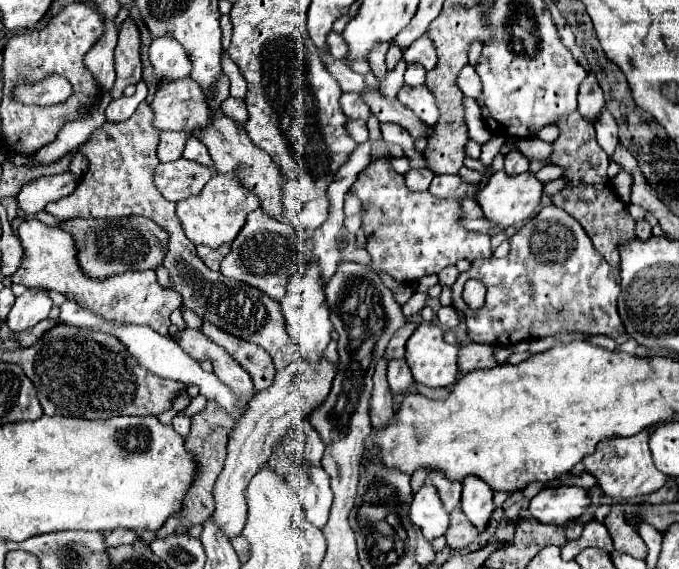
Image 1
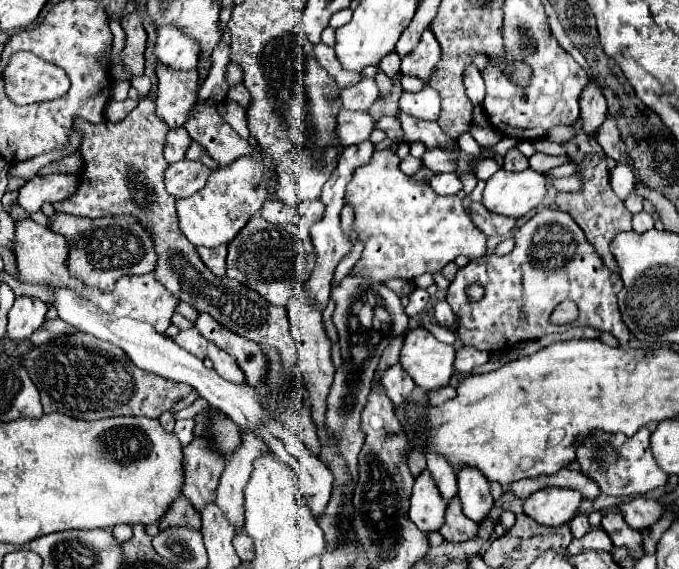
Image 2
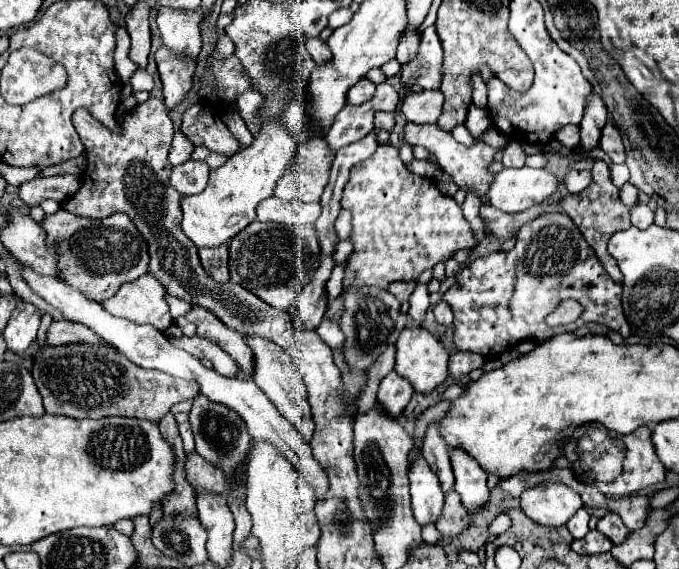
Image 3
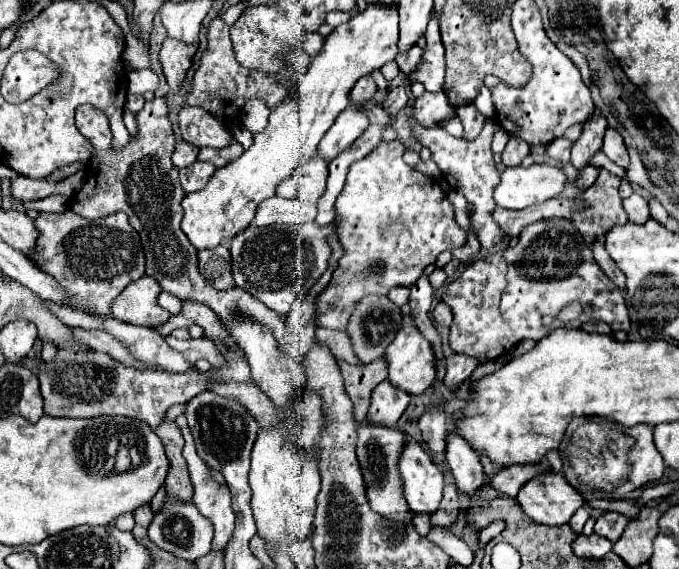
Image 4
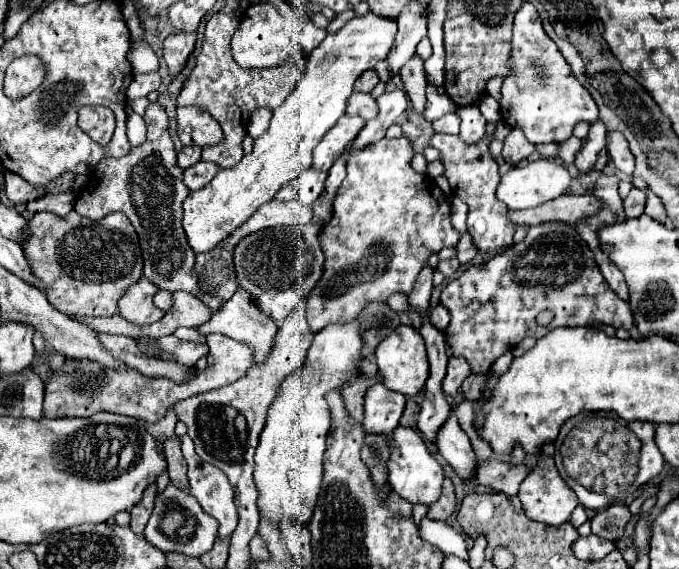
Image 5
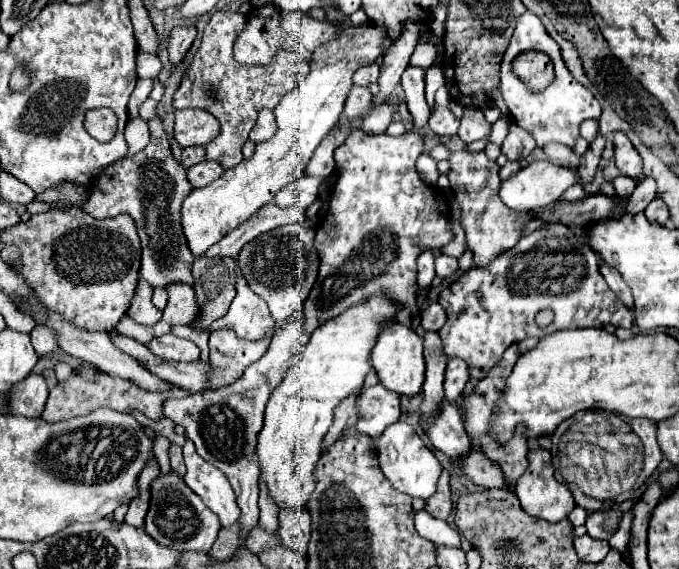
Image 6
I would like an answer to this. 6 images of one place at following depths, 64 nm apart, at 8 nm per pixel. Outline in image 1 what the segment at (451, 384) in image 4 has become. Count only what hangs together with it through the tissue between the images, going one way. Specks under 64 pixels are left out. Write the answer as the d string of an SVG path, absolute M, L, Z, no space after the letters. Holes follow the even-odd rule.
M466 344L460 348L458 366L460 366L460 372L464 374L476 368L492 368L494 364L498 362L492 354L492 348L486 344Z

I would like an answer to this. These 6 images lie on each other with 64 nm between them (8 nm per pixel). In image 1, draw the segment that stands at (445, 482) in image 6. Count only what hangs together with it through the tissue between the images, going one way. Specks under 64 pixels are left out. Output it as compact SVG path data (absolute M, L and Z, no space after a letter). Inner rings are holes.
M456 508L450 514L450 528L446 532L446 540L448 540L448 548L452 550L462 550L466 546L470 546L472 542L476 542L478 538L478 530L476 526L464 516L464 512L460 508Z

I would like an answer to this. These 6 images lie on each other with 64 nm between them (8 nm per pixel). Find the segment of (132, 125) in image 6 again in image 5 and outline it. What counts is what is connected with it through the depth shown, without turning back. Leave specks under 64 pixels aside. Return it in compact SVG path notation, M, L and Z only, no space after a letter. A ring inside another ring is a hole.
M132 110L128 112L128 140L132 146L140 146L146 140L146 124Z

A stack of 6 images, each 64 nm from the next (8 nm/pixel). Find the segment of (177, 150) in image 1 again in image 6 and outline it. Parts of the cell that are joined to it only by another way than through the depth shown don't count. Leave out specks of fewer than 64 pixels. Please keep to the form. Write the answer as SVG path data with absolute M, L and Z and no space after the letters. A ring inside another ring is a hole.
M190 146L190 148L182 150L182 160L180 162L182 162L184 168L190 168L190 166L202 162L202 160L204 160L204 146Z

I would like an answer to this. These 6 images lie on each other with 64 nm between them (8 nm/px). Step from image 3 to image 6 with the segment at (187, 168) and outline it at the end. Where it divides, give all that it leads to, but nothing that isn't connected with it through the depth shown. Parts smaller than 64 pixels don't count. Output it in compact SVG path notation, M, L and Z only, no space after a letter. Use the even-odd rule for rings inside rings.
M200 162L200 164L194 164L190 170L188 170L188 182L192 184L192 188L204 188L208 186L210 182L218 180L220 176L224 174L224 168L218 164L218 162Z

